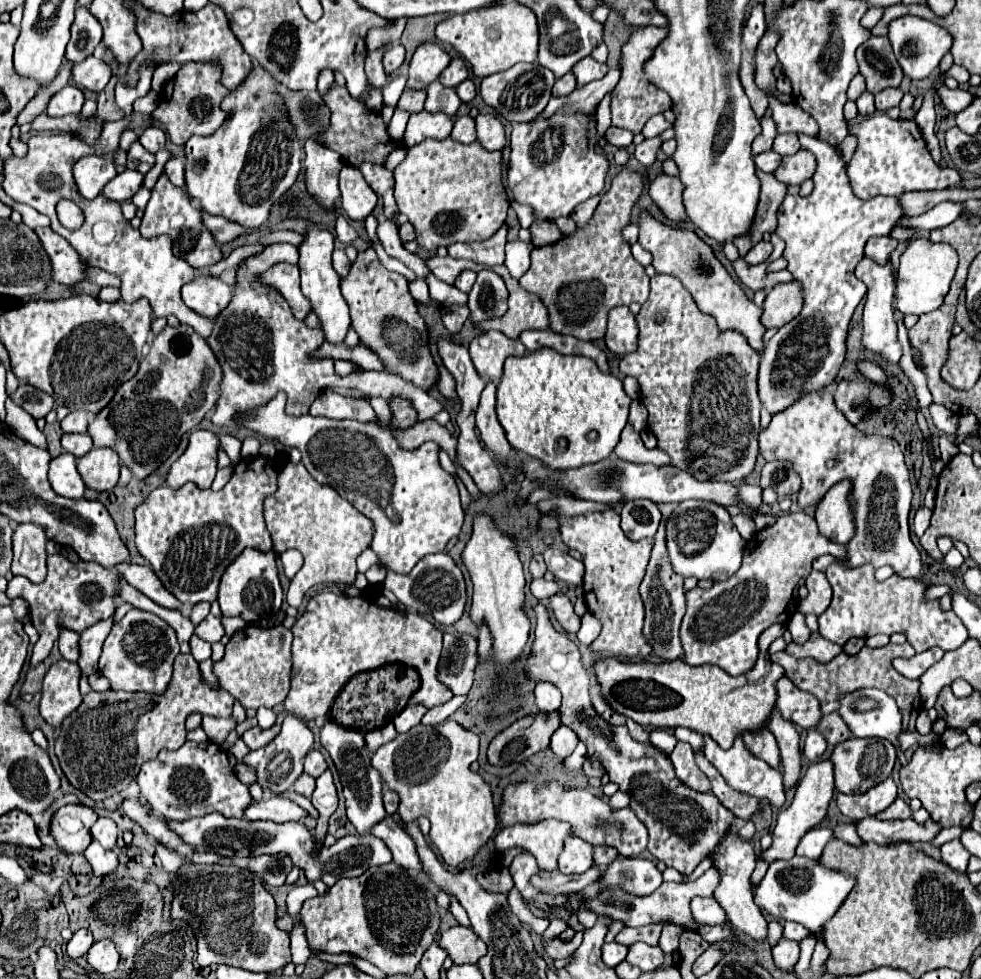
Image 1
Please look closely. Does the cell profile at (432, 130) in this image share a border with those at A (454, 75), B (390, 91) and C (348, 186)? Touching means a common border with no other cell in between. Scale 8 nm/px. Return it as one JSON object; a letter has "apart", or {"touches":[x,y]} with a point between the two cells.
{"A":"apart","B":"apart","C":"apart"}

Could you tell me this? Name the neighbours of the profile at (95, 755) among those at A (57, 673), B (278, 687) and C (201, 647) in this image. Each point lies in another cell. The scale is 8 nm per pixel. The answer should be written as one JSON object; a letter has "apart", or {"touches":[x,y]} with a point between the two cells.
{"A":{"touches":[71,713]},"B":{"touches":[227,691]},"C":{"touches":[193,657]}}

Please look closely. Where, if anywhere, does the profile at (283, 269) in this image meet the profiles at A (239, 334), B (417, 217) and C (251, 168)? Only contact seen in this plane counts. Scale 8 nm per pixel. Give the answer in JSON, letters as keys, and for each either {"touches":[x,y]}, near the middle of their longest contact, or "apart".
{"A":{"touches":[277,288]},"B":"apart","C":"apart"}

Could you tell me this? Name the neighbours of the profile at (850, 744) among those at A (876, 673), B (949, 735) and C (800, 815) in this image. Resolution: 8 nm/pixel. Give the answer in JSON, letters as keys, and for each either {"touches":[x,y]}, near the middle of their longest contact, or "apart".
{"A":"apart","B":"apart","C":{"touches":[833,773]}}

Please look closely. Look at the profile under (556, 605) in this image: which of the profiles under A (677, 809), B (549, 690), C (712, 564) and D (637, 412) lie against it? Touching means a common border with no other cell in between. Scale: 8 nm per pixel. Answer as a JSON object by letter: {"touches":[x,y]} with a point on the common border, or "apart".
{"A":{"touches":[566,633]},"B":"apart","C":"apart","D":"apart"}

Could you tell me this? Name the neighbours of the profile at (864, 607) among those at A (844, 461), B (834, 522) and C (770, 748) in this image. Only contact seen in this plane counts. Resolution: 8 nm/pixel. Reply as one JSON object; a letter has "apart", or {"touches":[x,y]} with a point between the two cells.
{"A":{"touches":[850,567]},"B":"apart","C":"apart"}

